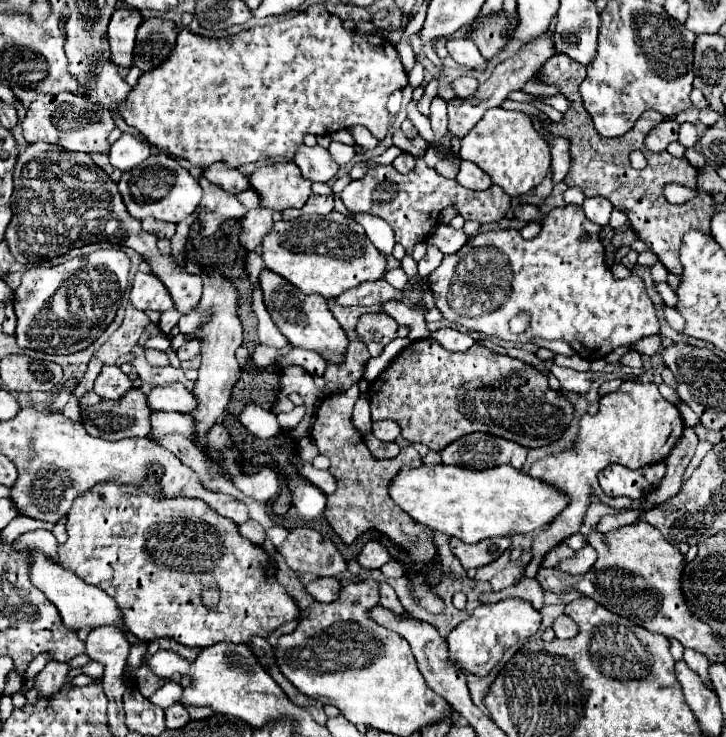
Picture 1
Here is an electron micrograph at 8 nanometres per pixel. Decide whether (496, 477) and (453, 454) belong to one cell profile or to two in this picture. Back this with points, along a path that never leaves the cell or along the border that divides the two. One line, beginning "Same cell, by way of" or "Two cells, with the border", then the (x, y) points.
Two cells, with the border (442, 463), (446, 465), (465, 467), (466, 469), (473, 470), (491, 469), (492, 467), (499, 467), (508, 464), (512, 465), (514, 469), (521, 470)

